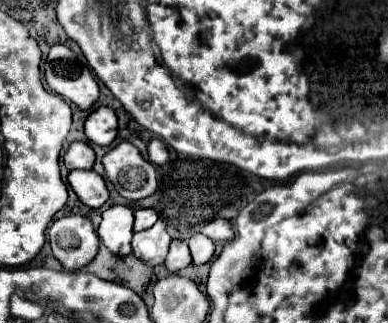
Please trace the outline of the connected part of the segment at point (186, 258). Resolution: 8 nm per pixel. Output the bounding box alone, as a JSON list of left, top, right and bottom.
[166,239,192,273]

